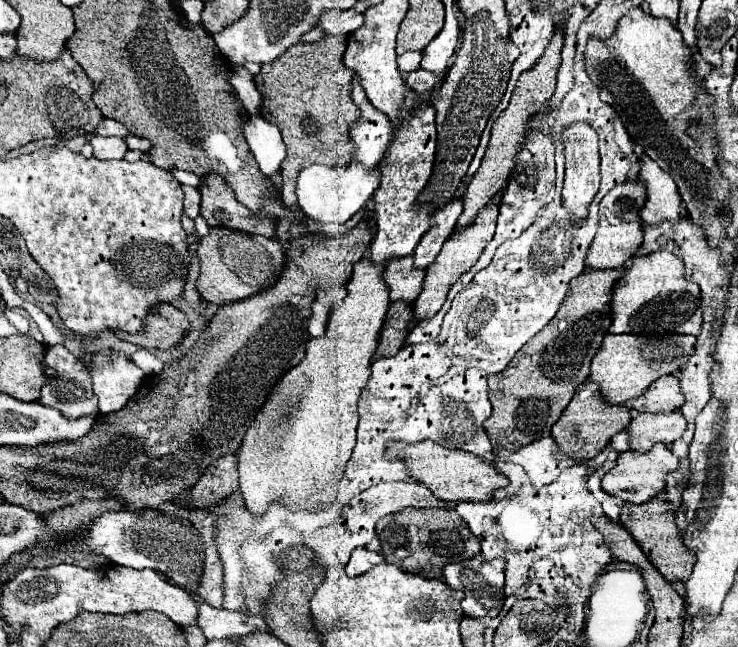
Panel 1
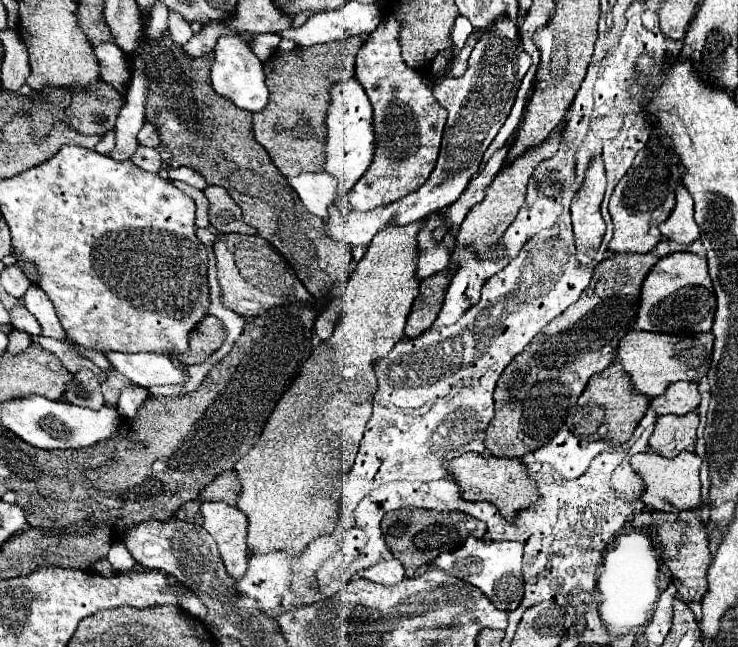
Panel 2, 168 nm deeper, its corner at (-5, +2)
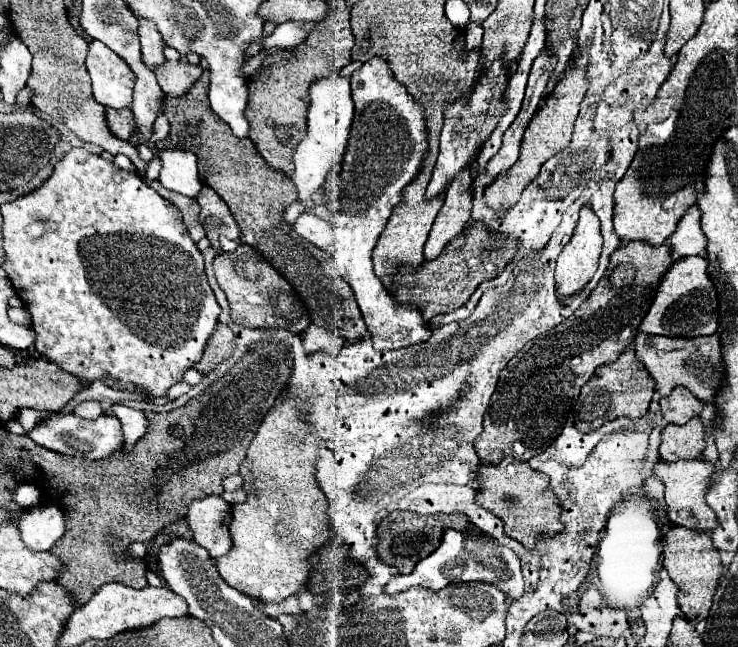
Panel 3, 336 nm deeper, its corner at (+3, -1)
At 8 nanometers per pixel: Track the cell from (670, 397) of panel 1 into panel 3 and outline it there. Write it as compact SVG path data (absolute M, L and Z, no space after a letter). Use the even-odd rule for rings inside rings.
M676 387L668 397L660 399L662 417L674 425L688 423L692 417L700 415L702 407L704 405L686 387Z

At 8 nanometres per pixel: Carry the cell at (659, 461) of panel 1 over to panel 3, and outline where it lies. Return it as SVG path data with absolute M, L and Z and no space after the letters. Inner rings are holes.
M702 459L692 461L676 461L676 463L664 463L660 461L656 465L656 475L666 485L666 505L668 505L668 517L674 525L694 529L694 531L714 531L718 527L718 517L712 511L712 507L706 503L706 493L712 487L716 467Z

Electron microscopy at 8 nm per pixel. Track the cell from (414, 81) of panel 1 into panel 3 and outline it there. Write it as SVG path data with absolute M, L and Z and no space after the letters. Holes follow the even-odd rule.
M470 21L468 23L468 27L466 27L466 39L468 41L466 41L464 55L474 51L476 47L480 47L480 43L482 43L482 23L480 21Z

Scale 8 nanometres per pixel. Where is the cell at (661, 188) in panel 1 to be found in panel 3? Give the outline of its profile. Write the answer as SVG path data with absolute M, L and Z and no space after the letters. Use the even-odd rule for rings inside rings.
M690 207L690 211L682 217L682 223L678 225L678 231L674 231L674 235L668 241L672 245L672 251L676 251L682 257L706 253L708 239L706 235L702 235L700 215L702 213L698 207Z

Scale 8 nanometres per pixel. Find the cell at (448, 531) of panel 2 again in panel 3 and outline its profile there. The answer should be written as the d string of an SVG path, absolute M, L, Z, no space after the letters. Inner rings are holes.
M392 511L388 517L384 517L378 525L378 545L376 545L376 553L378 559L390 567L396 567L400 573L408 575L412 573L412 569L416 567L416 563L424 557L428 557L440 543L442 539L442 531L446 531L446 527L454 527L454 529L466 529L468 527L468 519L462 513L436 513L436 515L418 515L418 513L410 513L410 511Z

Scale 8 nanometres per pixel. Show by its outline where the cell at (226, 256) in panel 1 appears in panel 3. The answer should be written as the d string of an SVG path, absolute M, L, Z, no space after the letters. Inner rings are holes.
M238 245L232 253L220 253L214 259L214 273L218 285L228 297L230 317L234 323L250 329L286 329L296 335L304 333L310 325L310 315L300 303L292 285L278 275L278 271L262 259L250 245Z

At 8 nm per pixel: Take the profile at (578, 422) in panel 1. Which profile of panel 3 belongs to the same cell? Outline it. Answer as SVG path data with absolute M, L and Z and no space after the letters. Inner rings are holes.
M626 347L626 351L612 363L606 363L596 369L592 379L580 391L580 407L576 407L576 427L580 431L598 429L604 423L630 415L632 419L640 419L650 405L654 395L654 379L650 385L650 373L646 371L644 363L636 357L634 347Z

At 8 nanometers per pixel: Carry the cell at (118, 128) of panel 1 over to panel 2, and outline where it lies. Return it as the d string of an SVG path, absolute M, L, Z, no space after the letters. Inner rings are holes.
M114 130L104 134L100 141L95 146L94 150L100 154L109 155L115 146L115 132Z

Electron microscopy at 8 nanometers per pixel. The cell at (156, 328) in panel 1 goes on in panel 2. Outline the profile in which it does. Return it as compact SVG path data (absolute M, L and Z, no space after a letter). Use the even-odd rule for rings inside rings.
M204 316L196 324L196 328L190 332L188 340L190 340L188 352L172 356L172 358L182 364L200 364L210 356L210 352L214 352L222 344L224 340L222 324L218 324L218 318L214 316Z

